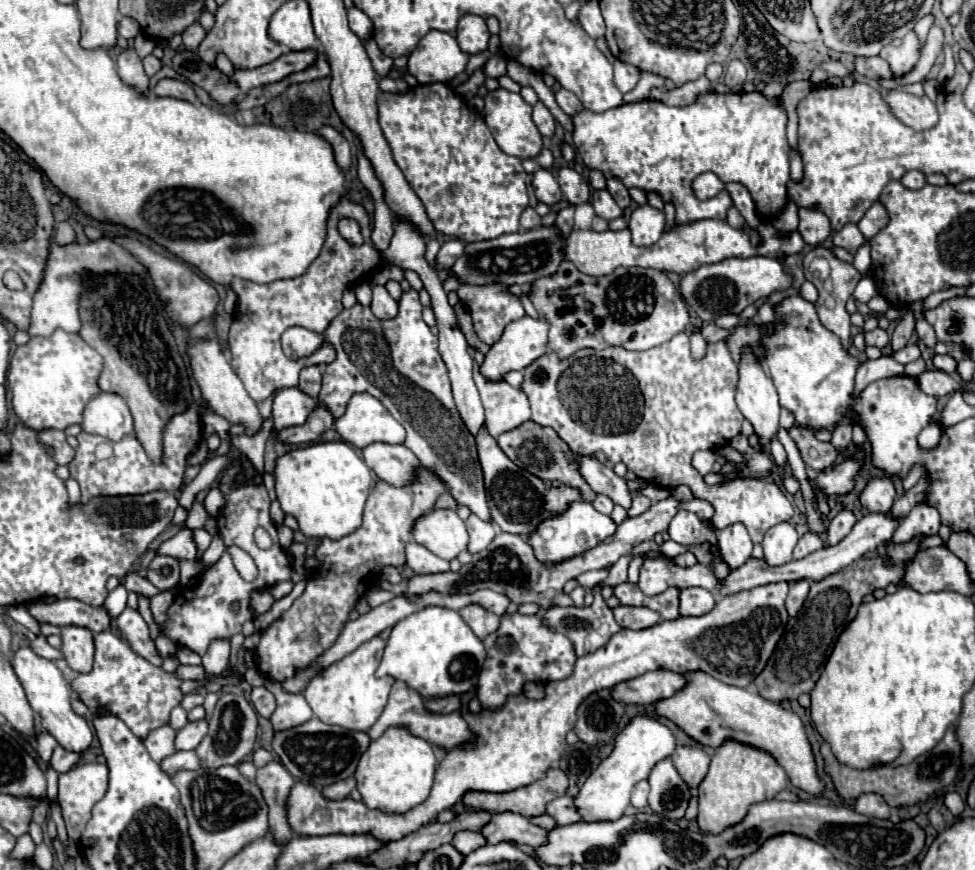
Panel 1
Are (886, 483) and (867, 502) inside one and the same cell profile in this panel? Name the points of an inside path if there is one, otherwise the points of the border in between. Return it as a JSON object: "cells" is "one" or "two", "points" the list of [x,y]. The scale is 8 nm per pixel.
{"cells":"one","points":[[877,492]]}

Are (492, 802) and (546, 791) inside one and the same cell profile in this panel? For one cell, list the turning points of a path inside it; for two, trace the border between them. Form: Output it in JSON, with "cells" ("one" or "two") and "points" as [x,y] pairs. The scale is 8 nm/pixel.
{"cells":"one","points":[[521,799]]}

